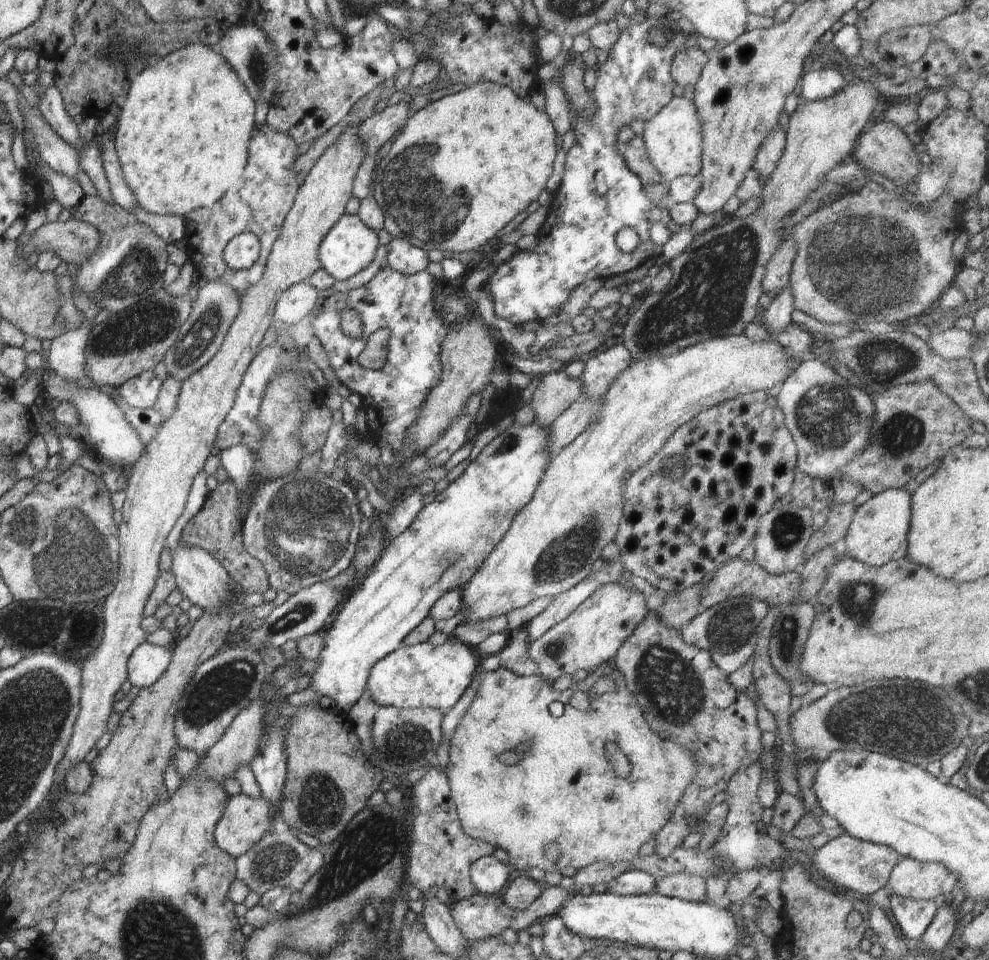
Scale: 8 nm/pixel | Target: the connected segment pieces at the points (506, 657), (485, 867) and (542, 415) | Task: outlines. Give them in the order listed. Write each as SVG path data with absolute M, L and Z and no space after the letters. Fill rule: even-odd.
M529 622L512 631L506 646L496 656L500 659L500 666L519 675L540 676L538 665L530 658L528 652L530 643L528 624Z
M490 855L479 858L472 864L469 877L476 892L493 895L506 886L511 870L510 864L502 863Z
M564 370L543 375L529 402L536 412L534 423L548 427L577 398L580 398L583 394L583 384L579 378L568 377Z

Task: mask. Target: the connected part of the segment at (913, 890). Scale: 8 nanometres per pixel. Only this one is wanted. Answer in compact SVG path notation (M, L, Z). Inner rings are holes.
M906 857L893 869L887 882L892 893L914 900L934 900L951 872L943 864Z

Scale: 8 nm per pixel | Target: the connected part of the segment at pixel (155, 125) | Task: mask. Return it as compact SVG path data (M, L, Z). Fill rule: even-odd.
M194 43L177 51L167 54L159 59L158 64L143 70L134 77L131 82L129 93L125 96L122 114L117 121L117 126L113 134L113 141L117 152L117 157L130 190L134 193L139 206L147 212L154 214L185 216L193 210L210 206L217 202L220 196L224 196L232 186L240 186L244 180L244 168L248 160L248 144L251 144L251 136L254 130L255 102L248 94L246 87L235 74L234 69L227 63L227 60L218 52L212 50L202 43Z

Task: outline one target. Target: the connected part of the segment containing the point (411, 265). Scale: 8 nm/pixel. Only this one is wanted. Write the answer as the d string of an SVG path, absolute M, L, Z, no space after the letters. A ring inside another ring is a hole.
M393 238L388 245L388 268L405 275L426 271L429 261L425 249L411 245L406 239L400 238Z

